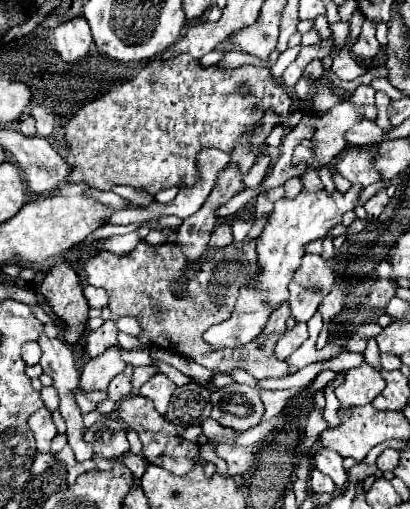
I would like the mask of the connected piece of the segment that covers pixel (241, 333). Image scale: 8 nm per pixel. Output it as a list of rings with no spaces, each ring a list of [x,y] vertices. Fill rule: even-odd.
[[[358,185],[352,187],[346,195],[340,195],[338,191],[328,195],[324,189],[316,191],[316,193],[302,191],[294,199],[282,197],[280,201],[274,203],[274,211],[262,231],[262,235],[256,241],[260,273],[250,283],[240,287],[240,295],[236,299],[236,305],[234,305],[230,319],[210,327],[204,333],[204,339],[212,349],[246,345],[262,333],[262,327],[266,325],[266,321],[270,319],[274,309],[278,309],[282,303],[288,301],[288,297],[290,297],[288,283],[292,281],[294,271],[302,263],[302,257],[306,253],[306,245],[310,241],[322,239],[334,225],[338,225],[342,221],[342,215],[346,211],[354,209],[360,193],[362,193],[362,189]]]

